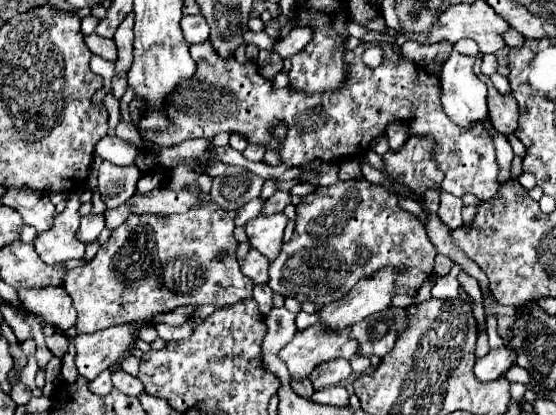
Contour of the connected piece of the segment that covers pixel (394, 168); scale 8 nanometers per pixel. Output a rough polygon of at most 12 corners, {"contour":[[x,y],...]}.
{"contour":[[406,140],[386,152],[384,170],[412,194],[440,188],[432,140]]}

